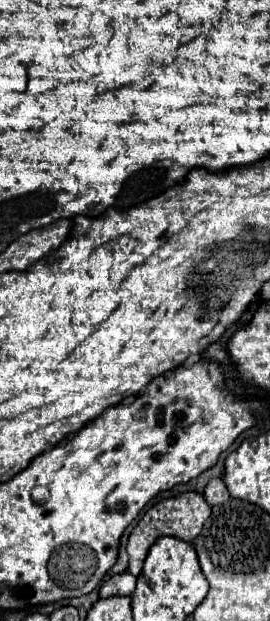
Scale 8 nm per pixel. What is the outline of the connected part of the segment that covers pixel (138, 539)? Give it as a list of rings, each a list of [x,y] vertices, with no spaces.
[[[184,492],[180,496],[174,496],[174,498],[168,498],[168,500],[162,500],[158,504],[154,504],[142,518],[140,522],[134,526],[130,538],[128,538],[128,556],[130,556],[130,566],[128,566],[128,572],[134,572],[134,576],[140,574],[142,570],[142,564],[144,564],[144,558],[148,554],[148,548],[154,544],[154,540],[158,536],[174,536],[174,538],[180,538],[180,540],[186,540],[186,542],[192,542],[200,530],[202,530],[202,524],[206,522],[206,518],[210,516],[210,506],[208,502],[204,500],[202,494],[198,492]]]

